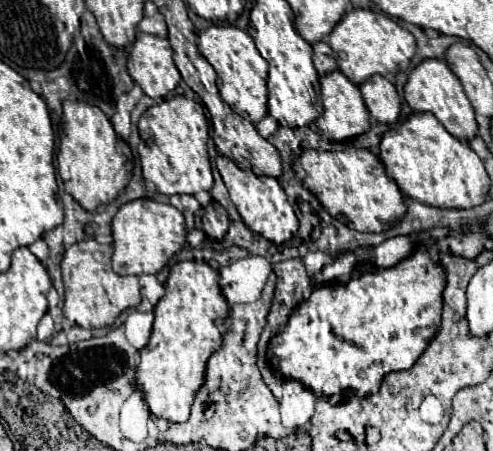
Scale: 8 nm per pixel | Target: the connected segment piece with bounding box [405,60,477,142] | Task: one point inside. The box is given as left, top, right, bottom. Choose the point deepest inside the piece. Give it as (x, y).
(432, 87)

